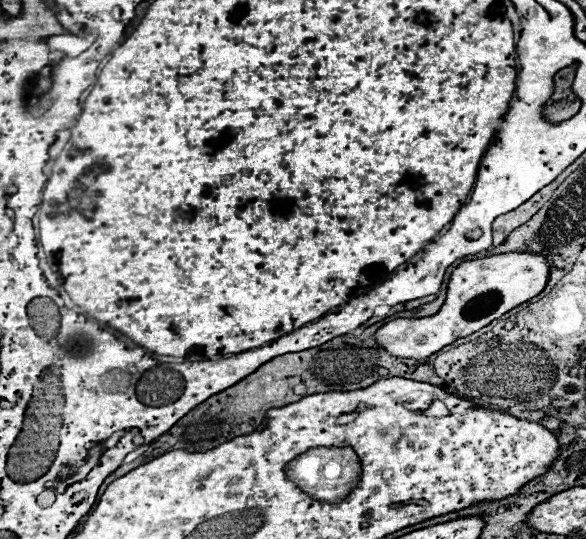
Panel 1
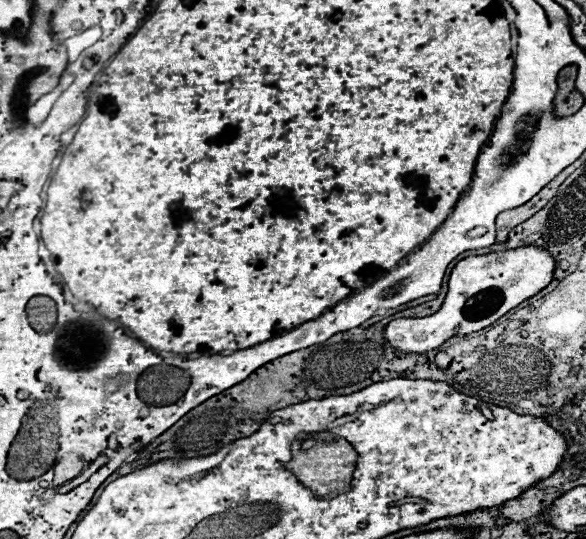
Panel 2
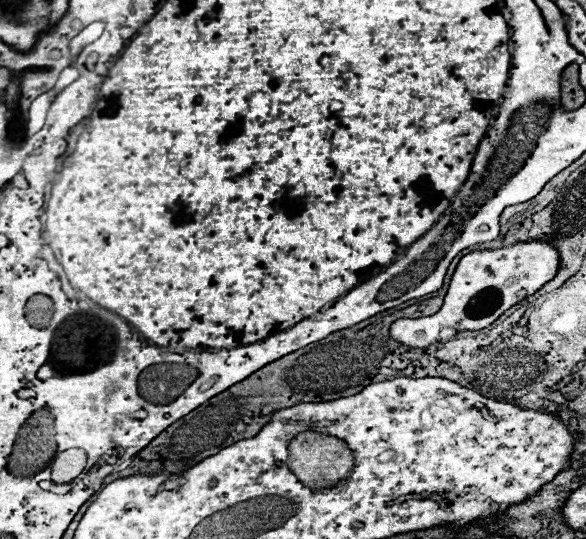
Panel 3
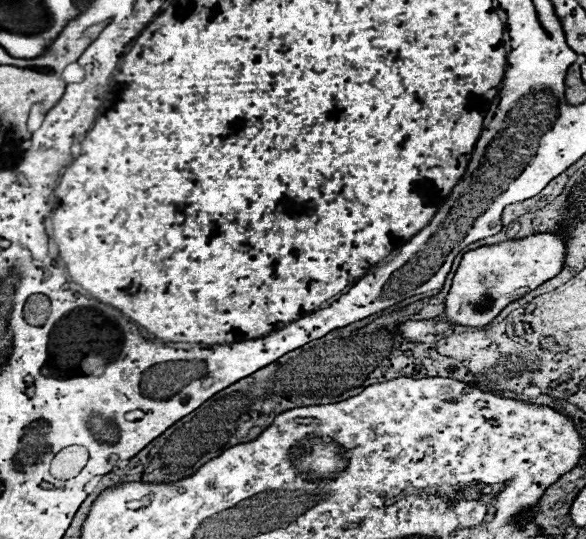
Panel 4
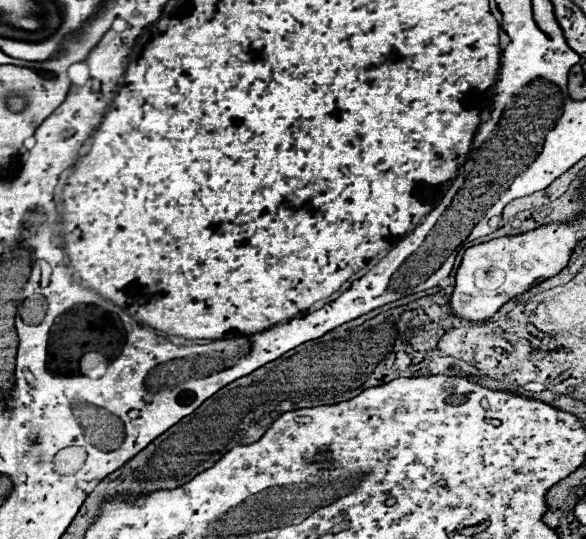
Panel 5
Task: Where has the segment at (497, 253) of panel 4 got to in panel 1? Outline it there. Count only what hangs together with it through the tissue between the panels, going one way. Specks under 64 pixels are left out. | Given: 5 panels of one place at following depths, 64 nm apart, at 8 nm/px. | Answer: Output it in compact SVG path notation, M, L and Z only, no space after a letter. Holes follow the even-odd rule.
M506 252L466 260L454 268L448 282L446 302L442 304L440 312L420 320L418 318L392 320L376 332L376 340L384 350L388 350L394 356L414 360L428 358L432 352L442 350L456 338L464 338L468 334L478 332L480 328L488 326L502 314L540 294L548 284L548 276L550 264L538 252Z

